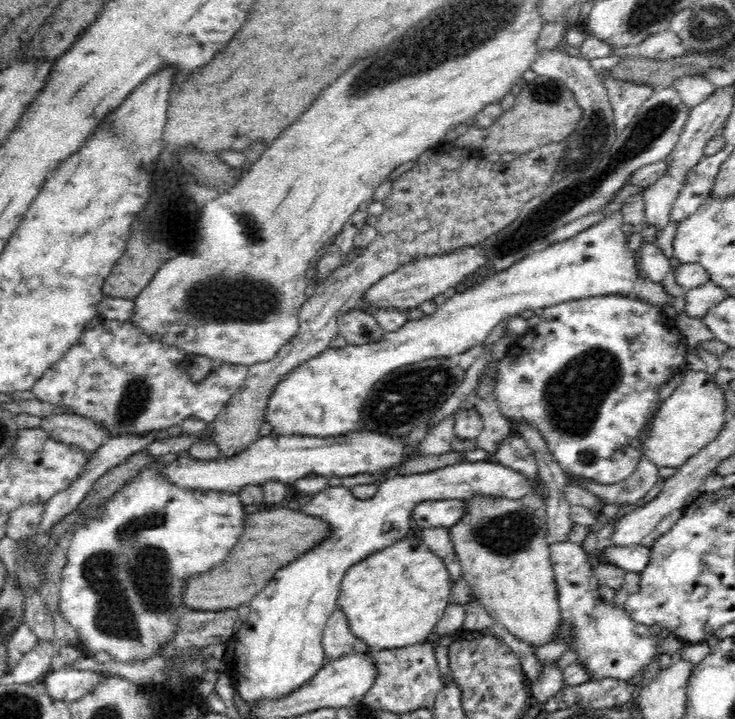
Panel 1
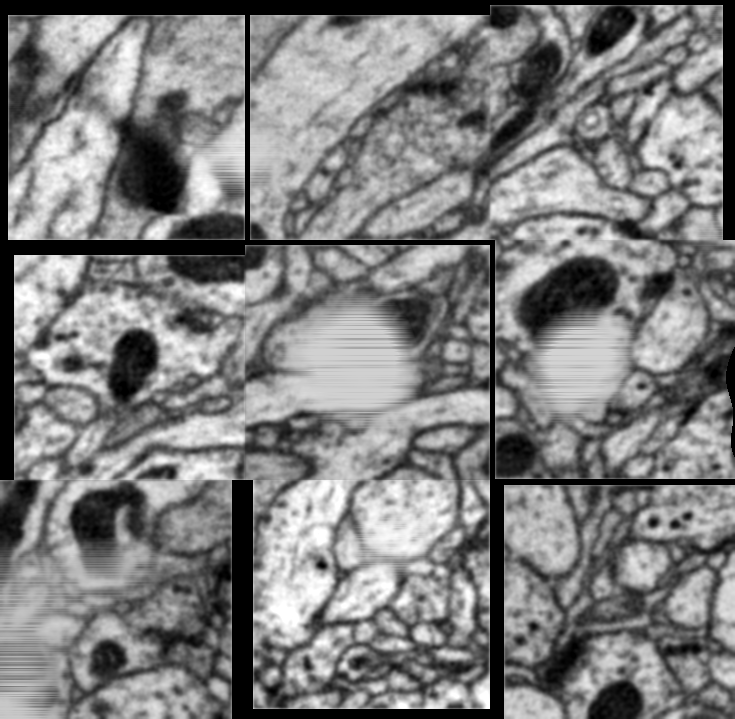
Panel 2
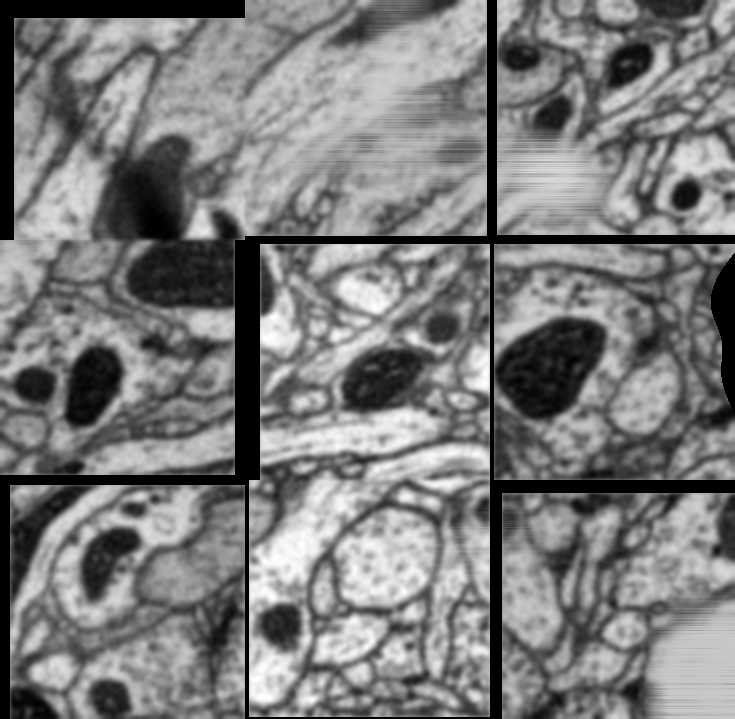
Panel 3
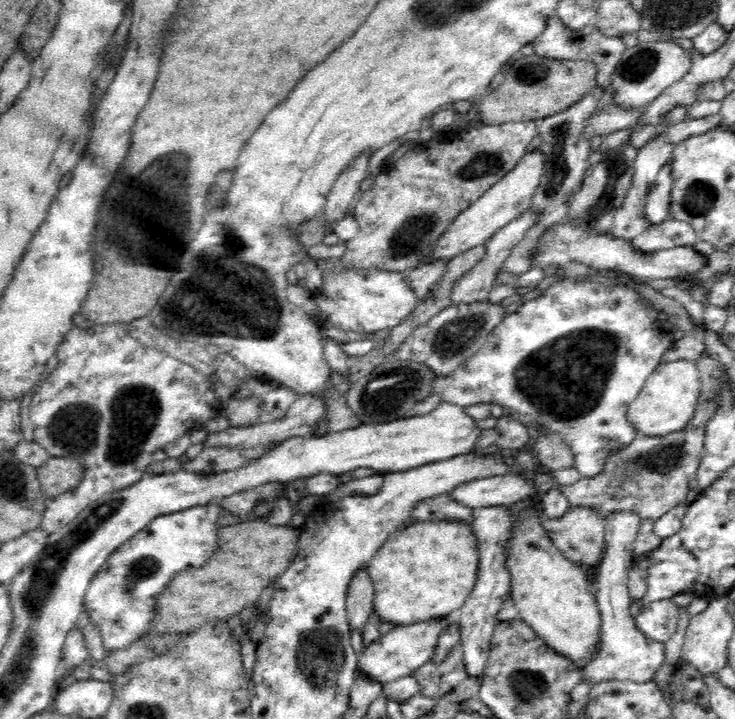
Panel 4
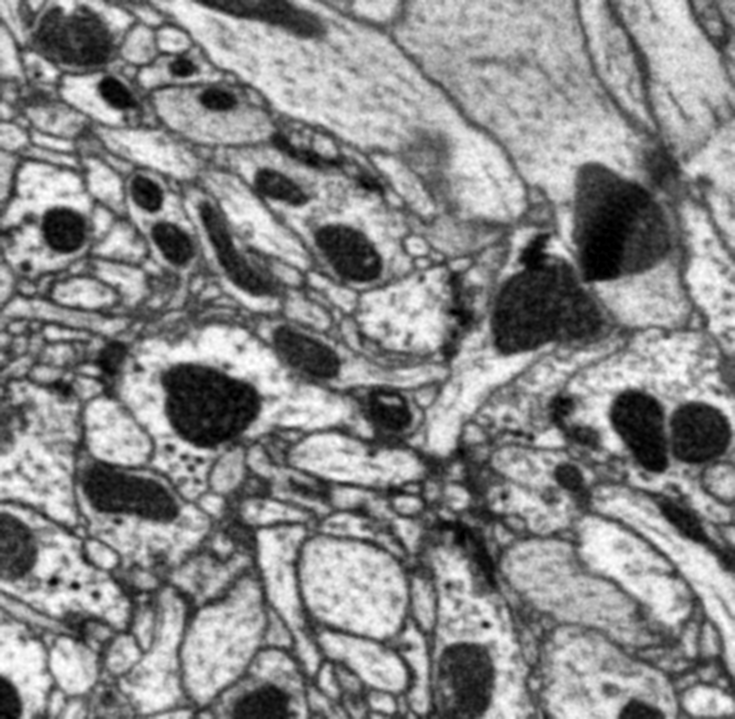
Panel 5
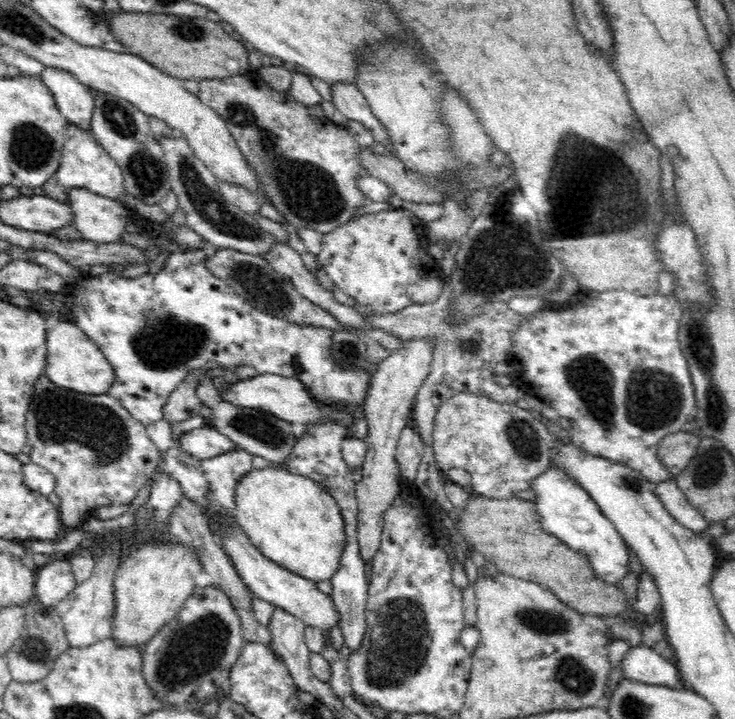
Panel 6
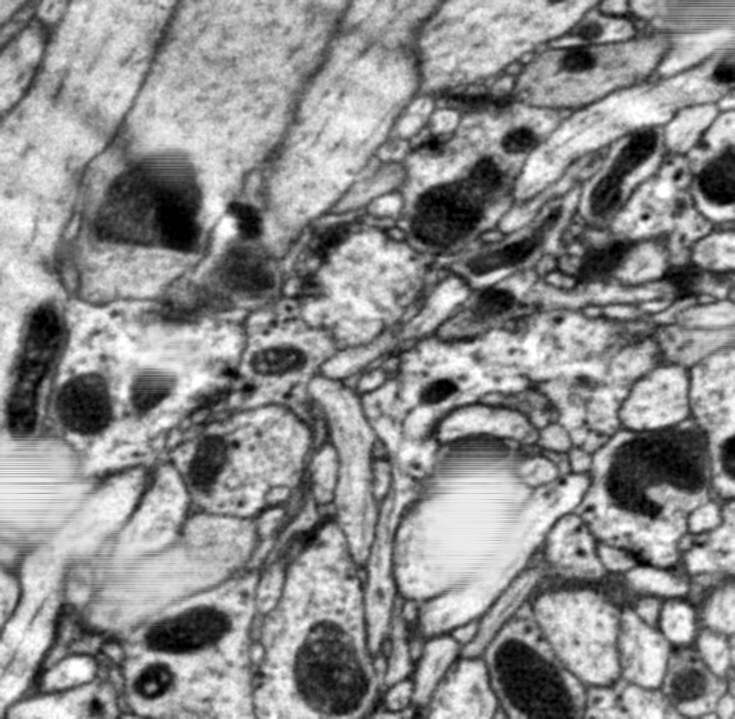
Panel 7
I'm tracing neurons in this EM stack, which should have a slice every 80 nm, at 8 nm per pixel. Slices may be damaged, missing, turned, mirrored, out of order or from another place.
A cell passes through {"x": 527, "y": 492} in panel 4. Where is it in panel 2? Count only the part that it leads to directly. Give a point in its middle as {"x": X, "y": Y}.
{"x": 450, "y": 440}

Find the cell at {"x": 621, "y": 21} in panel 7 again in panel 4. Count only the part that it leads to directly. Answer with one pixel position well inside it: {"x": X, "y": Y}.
{"x": 556, "y": 43}

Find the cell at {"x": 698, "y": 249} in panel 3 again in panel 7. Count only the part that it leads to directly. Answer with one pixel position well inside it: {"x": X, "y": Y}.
{"x": 734, "y": 176}

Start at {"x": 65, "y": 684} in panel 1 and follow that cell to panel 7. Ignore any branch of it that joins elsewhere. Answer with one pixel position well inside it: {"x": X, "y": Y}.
{"x": 78, "y": 670}

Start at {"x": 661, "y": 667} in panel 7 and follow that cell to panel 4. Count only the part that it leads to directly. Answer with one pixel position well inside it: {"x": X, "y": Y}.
{"x": 626, "y": 654}

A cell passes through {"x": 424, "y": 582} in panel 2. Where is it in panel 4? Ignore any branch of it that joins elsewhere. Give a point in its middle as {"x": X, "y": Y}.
{"x": 436, "y": 678}

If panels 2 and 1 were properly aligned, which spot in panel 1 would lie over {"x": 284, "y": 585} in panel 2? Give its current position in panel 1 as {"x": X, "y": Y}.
{"x": 273, "y": 661}

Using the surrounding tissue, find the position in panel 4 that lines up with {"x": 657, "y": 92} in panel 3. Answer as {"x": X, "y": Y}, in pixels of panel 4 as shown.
{"x": 663, "y": 101}

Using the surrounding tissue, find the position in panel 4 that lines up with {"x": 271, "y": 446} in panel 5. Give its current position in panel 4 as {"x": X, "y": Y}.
{"x": 505, "y": 421}

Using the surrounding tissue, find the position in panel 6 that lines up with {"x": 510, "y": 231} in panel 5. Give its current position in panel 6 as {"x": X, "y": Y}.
{"x": 480, "y": 184}

